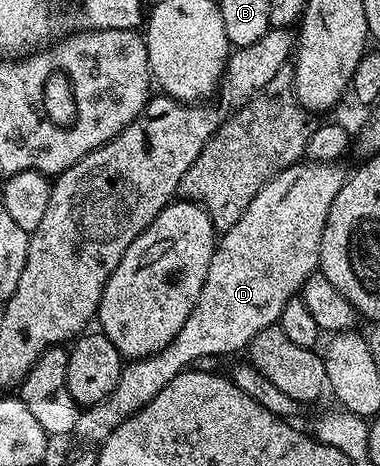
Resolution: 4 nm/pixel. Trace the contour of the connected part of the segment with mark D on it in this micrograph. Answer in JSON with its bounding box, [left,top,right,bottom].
[71,159,346,447]

